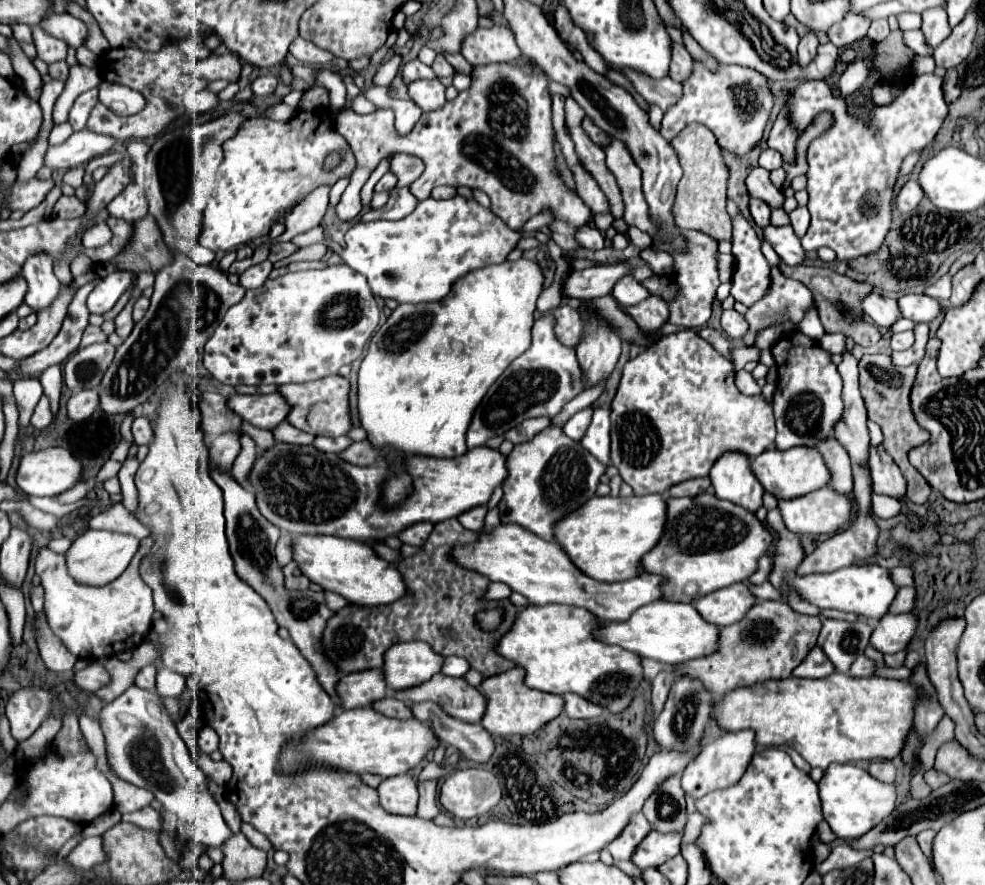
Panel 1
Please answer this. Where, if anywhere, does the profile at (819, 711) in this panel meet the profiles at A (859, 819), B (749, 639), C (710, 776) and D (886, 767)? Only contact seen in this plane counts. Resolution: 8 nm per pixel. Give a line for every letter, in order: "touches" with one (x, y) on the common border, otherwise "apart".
A: touches (842, 763)
B: touches (753, 684)
C: touches (745, 729)
D: touches (879, 759)

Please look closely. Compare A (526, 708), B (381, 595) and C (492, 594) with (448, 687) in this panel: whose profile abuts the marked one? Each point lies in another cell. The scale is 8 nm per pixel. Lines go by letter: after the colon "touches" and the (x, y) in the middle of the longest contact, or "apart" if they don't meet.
A: touches (485, 702)
B: apart
C: apart

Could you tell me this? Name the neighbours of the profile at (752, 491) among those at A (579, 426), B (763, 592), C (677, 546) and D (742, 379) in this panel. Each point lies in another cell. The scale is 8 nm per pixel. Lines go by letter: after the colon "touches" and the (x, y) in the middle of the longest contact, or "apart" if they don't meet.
A: apart
B: apart
C: touches (734, 503)
D: apart

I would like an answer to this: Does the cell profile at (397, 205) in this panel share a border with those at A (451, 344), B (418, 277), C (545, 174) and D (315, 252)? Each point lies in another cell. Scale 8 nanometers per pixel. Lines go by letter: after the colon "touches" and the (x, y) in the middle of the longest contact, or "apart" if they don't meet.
A: apart
B: touches (388, 219)
C: touches (413, 194)
D: apart

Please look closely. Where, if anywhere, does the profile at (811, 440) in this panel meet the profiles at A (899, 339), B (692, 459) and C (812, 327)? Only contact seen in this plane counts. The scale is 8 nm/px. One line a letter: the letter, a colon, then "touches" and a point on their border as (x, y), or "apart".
A: apart
B: touches (774, 422)
C: touches (807, 335)

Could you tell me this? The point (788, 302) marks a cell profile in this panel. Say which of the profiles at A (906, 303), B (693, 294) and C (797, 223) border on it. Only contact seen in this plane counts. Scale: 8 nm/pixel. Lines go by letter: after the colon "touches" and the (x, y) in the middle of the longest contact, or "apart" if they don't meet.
A: apart
B: apart
C: apart

